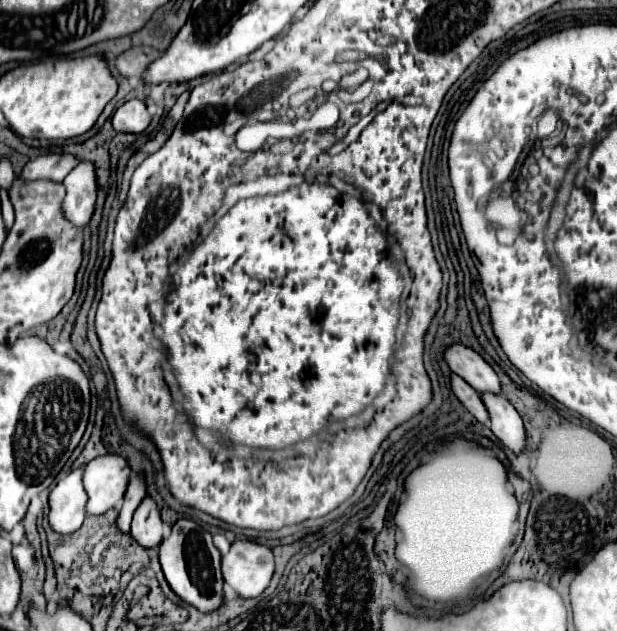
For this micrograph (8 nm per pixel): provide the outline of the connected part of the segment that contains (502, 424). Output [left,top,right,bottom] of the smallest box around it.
[482,394,526,454]

